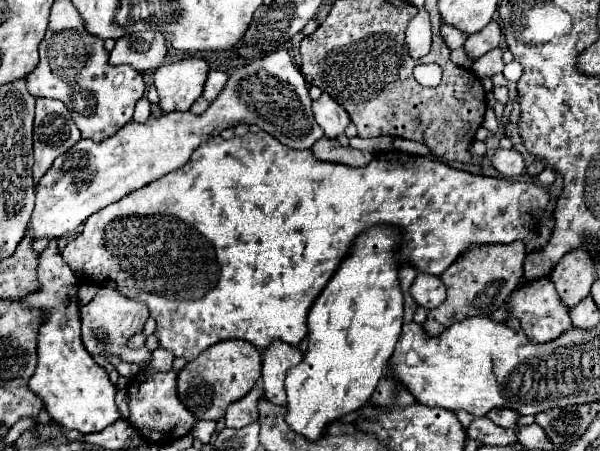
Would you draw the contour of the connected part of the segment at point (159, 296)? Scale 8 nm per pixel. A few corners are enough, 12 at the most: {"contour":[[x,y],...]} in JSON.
{"contour":[[216,135],[62,257],[194,361],[298,345],[356,237],[440,275],[548,187]]}

